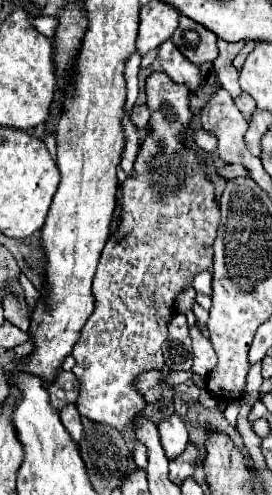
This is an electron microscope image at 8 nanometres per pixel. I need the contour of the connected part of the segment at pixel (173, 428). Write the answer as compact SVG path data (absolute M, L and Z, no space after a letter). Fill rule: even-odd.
M172 415L166 421L162 421L158 425L158 431L160 431L160 443L162 443L164 453L166 453L168 459L178 457L186 449L188 431L186 431L184 421L178 415Z

